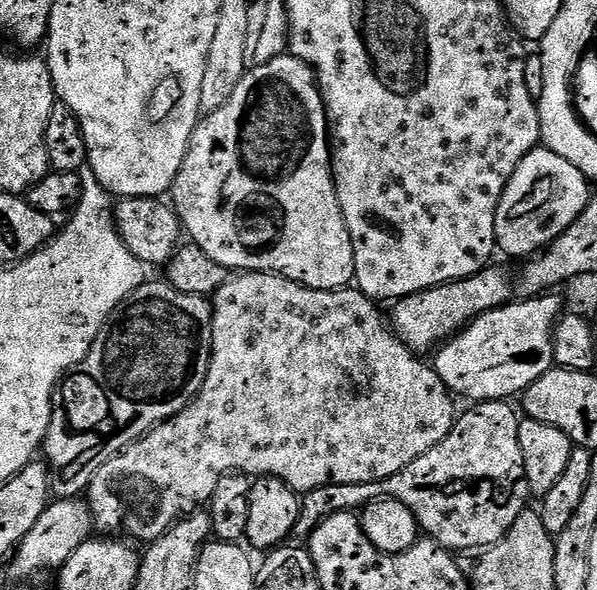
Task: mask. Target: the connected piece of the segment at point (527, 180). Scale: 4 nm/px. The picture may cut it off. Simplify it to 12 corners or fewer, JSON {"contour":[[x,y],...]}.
{"contour":[[532,149],[509,180],[498,250],[528,258],[559,236],[576,167]]}

